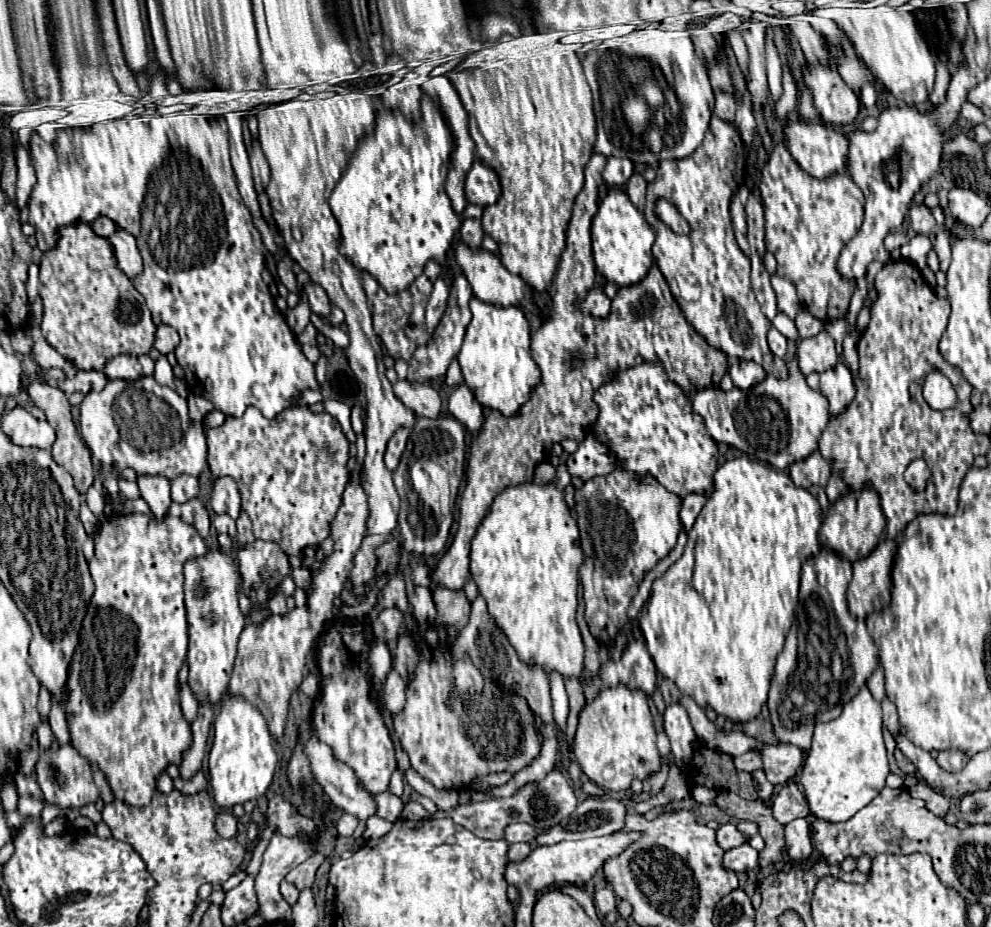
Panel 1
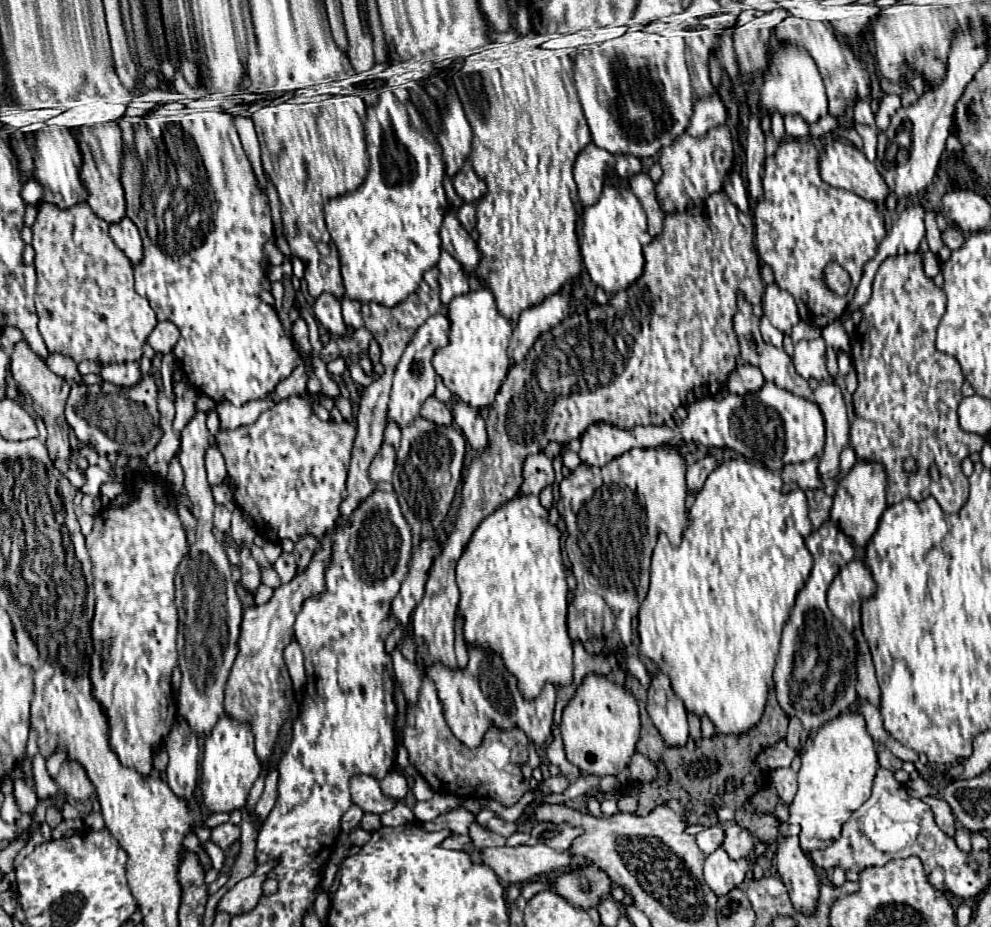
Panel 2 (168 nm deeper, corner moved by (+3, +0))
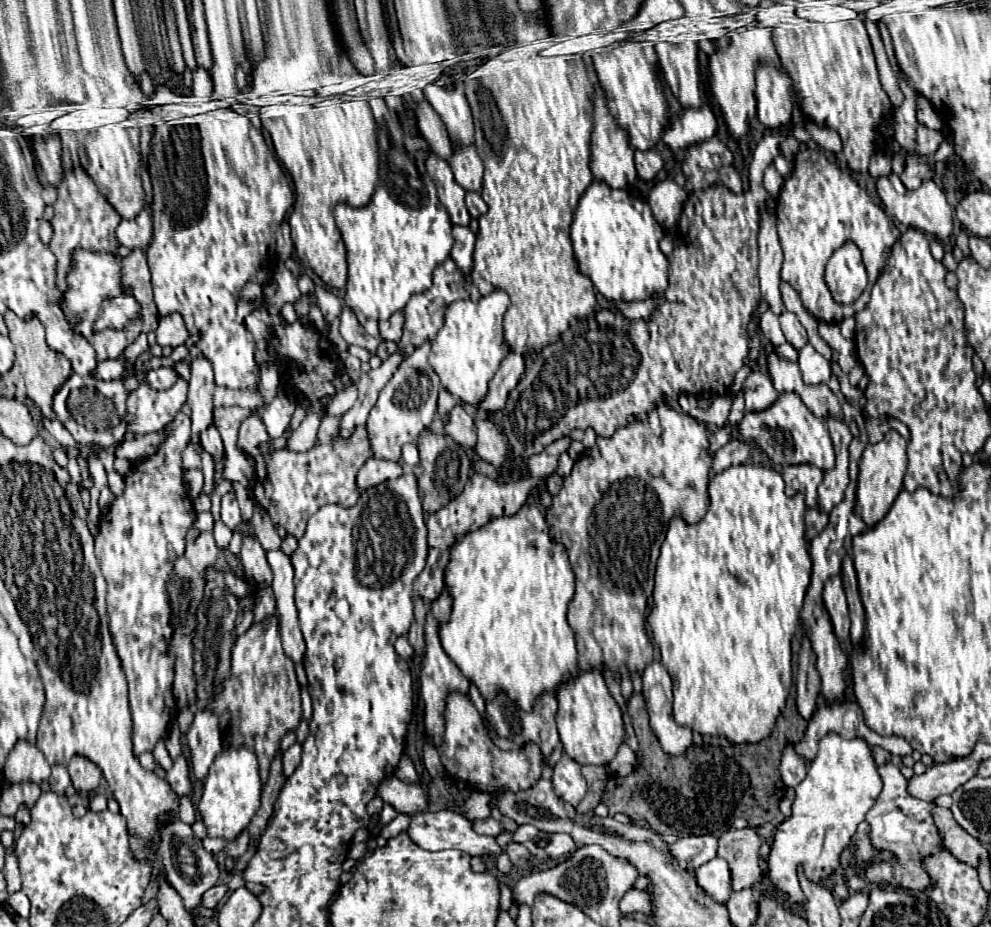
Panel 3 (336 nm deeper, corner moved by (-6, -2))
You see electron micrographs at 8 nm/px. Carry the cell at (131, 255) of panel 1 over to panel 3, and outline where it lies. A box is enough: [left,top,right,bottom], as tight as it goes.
[117,210,153,250]

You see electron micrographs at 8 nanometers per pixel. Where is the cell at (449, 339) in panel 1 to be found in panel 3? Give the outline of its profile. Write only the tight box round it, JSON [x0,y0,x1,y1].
[365,342,439,460]

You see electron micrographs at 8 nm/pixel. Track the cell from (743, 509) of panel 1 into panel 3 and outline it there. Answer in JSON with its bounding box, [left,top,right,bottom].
[647,464,811,742]

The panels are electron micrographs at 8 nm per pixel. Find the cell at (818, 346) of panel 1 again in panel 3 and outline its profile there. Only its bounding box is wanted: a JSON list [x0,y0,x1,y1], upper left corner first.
[798,344,831,384]

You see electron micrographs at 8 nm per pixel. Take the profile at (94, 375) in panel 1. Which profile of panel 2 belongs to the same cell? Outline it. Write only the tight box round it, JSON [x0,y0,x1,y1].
[98,362,142,386]

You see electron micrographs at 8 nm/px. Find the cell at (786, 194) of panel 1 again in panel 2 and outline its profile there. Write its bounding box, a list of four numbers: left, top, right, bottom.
[754,140,884,328]

